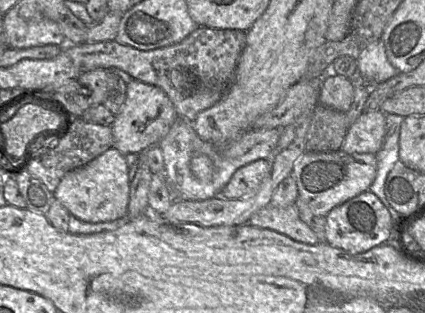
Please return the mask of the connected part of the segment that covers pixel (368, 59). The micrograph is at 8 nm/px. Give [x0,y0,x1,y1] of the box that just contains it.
[356,39,399,85]

